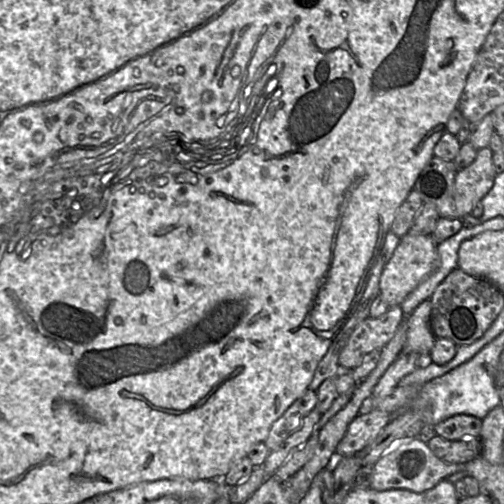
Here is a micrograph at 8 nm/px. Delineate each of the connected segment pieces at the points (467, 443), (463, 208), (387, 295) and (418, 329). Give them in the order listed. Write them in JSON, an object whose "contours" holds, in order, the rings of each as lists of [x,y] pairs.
{"contours":[[[[436,435],[426,444],[437,458],[446,463],[464,463],[480,455],[477,438],[447,440]]],[[[489,147],[477,152],[474,162],[459,170],[455,176],[454,201],[458,219],[470,214],[472,209],[491,190],[497,173],[495,172],[493,152]]],[[[409,232],[401,237],[391,259],[384,267],[379,281],[379,295],[389,306],[401,305],[407,295],[438,268],[437,245],[432,235]]],[[[425,300],[407,316],[407,334],[404,346],[405,352],[417,354],[430,353],[436,337],[430,321],[431,302]]]]}

